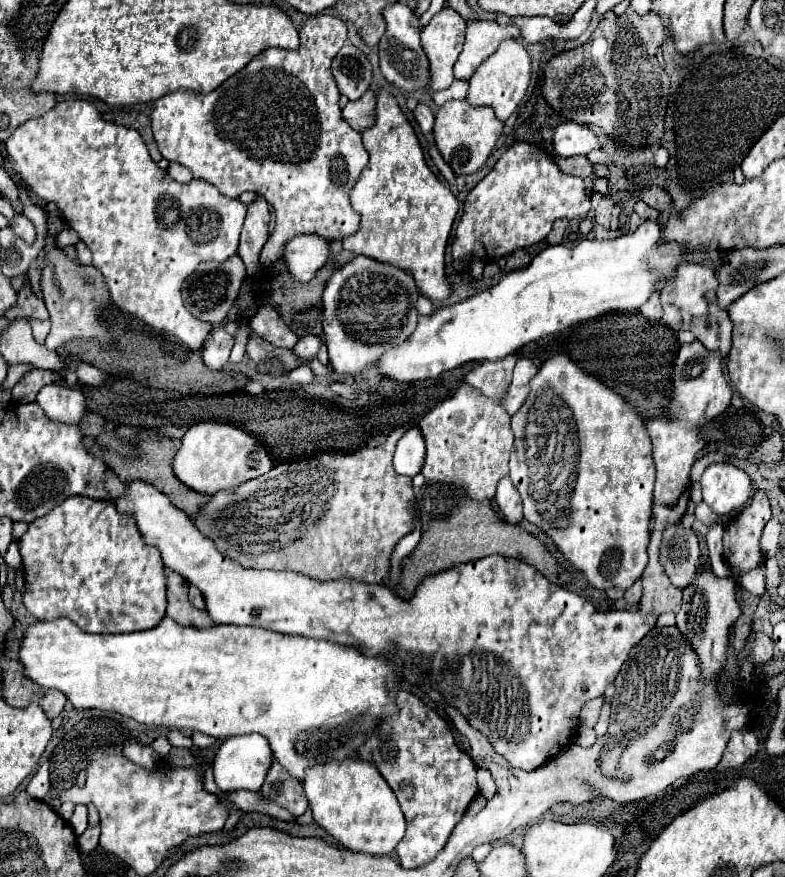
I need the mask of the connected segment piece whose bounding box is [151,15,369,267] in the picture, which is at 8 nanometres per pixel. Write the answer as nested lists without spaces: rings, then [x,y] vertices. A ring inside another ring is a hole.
[[[317,15],[317,17],[311,17],[307,19],[307,23],[299,29],[299,33],[303,33],[299,37],[299,49],[295,51],[285,51],[285,49],[265,49],[261,51],[251,63],[247,63],[239,73],[235,73],[233,77],[229,77],[225,83],[221,83],[215,91],[211,93],[193,93],[193,91],[187,91],[187,89],[179,89],[175,93],[167,93],[165,97],[157,99],[155,105],[153,105],[153,113],[151,113],[151,121],[153,121],[153,137],[157,141],[157,147],[163,155],[163,159],[171,161],[171,163],[181,163],[185,165],[187,169],[191,169],[193,177],[197,179],[203,179],[211,185],[215,185],[223,195],[227,197],[239,197],[241,193],[245,191],[255,191],[259,195],[265,197],[265,201],[275,209],[275,215],[277,215],[277,223],[275,223],[275,231],[273,235],[269,237],[269,241],[265,243],[263,251],[261,251],[261,265],[263,267],[269,267],[275,257],[281,257],[283,253],[283,245],[297,237],[297,235],[319,235],[319,237],[325,237],[327,241],[333,241],[333,239],[341,239],[345,235],[353,235],[357,229],[359,229],[359,213],[353,211],[351,203],[349,203],[349,193],[359,177],[359,173],[363,171],[363,167],[367,165],[367,151],[361,143],[361,133],[357,133],[355,129],[351,129],[345,119],[341,117],[341,107],[339,107],[339,89],[337,89],[337,83],[333,79],[333,73],[331,73],[331,61],[333,57],[337,55],[337,51],[345,45],[347,41],[347,25],[333,17],[333,15]]]

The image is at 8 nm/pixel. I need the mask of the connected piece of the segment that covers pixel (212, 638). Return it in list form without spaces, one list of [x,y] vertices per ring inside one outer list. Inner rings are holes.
[[[65,617],[37,621],[25,629],[19,645],[19,661],[25,677],[39,687],[59,689],[77,711],[115,711],[139,723],[201,731],[217,739],[251,731],[261,733],[269,739],[273,757],[299,781],[304,780],[305,769],[311,765],[355,755],[357,747],[381,723],[379,719],[397,713],[393,691],[401,683],[395,663],[381,661],[381,657],[365,657],[353,651],[353,647],[279,633],[265,637],[265,629],[259,627],[181,627],[171,617],[165,617],[149,631],[119,635],[85,633]]]

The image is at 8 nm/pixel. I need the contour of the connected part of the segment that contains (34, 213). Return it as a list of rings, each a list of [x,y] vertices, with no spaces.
[[[19,185],[19,201],[23,204],[23,210],[25,210],[25,216],[29,218],[38,233],[38,238],[36,241],[41,239],[41,233],[43,233],[43,247],[45,242],[45,236],[47,235],[47,218],[42,208],[34,205],[29,199],[29,193],[23,185]]]

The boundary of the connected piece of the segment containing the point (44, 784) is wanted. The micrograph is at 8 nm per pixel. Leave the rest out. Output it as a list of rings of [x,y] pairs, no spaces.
[[[45,761],[39,771],[35,773],[35,777],[29,781],[27,785],[27,793],[31,797],[37,797],[37,799],[43,799],[49,791],[49,761]]]

